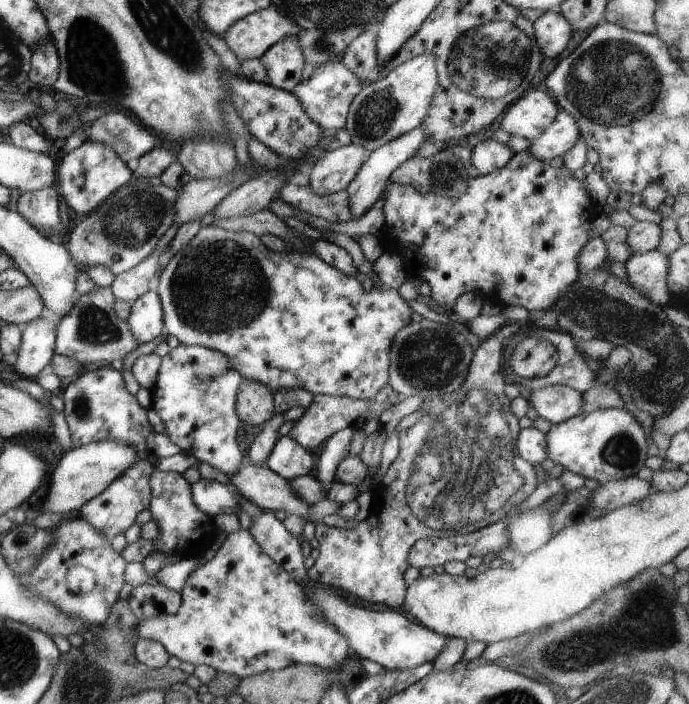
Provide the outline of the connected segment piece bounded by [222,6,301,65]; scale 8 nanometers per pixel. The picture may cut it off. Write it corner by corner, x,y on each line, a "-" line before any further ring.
272,6
236,20
222,38
238,57
238,64
261,57
276,42
301,29

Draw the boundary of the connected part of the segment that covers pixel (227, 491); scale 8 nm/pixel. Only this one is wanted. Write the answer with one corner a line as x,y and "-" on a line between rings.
205,478
190,483
190,494
192,494
194,506
212,518
218,517
218,514
236,515
240,508
240,500
233,490
231,485
220,484
216,480

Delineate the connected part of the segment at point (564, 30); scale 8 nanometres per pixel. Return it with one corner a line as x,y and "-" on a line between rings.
544,11
533,23
534,37
540,46
543,59
557,58
567,46
572,38
572,26
562,17
561,13

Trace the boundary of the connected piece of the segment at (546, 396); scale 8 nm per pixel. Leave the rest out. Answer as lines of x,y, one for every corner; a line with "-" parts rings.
551,385
542,390
534,389
528,402
538,416
556,425
582,413
584,396
574,388

